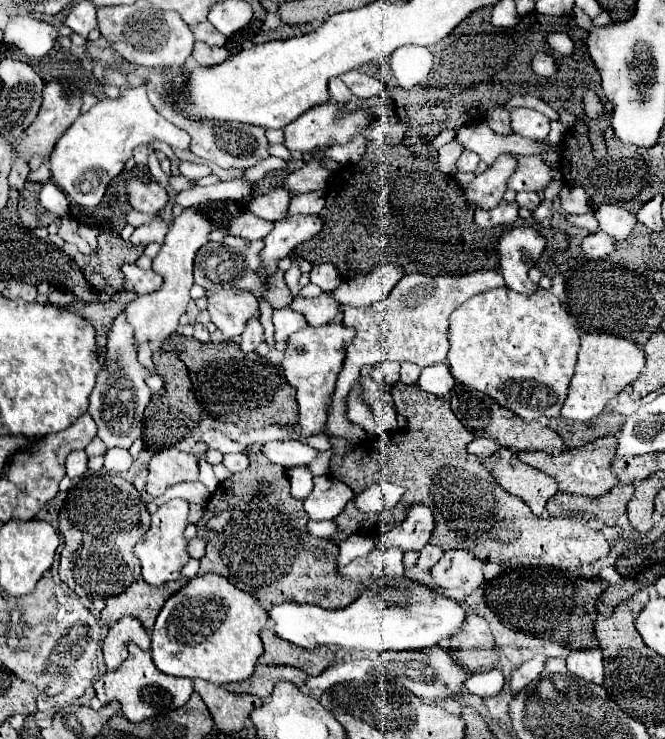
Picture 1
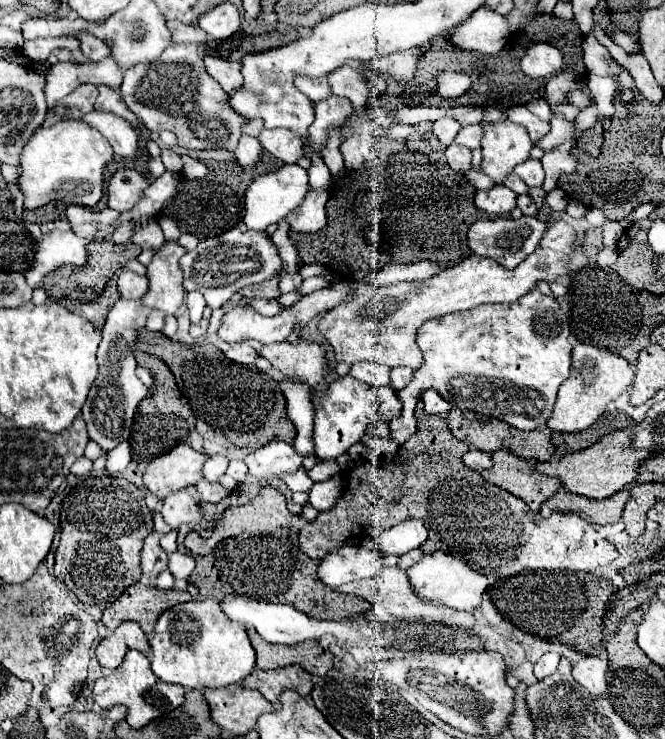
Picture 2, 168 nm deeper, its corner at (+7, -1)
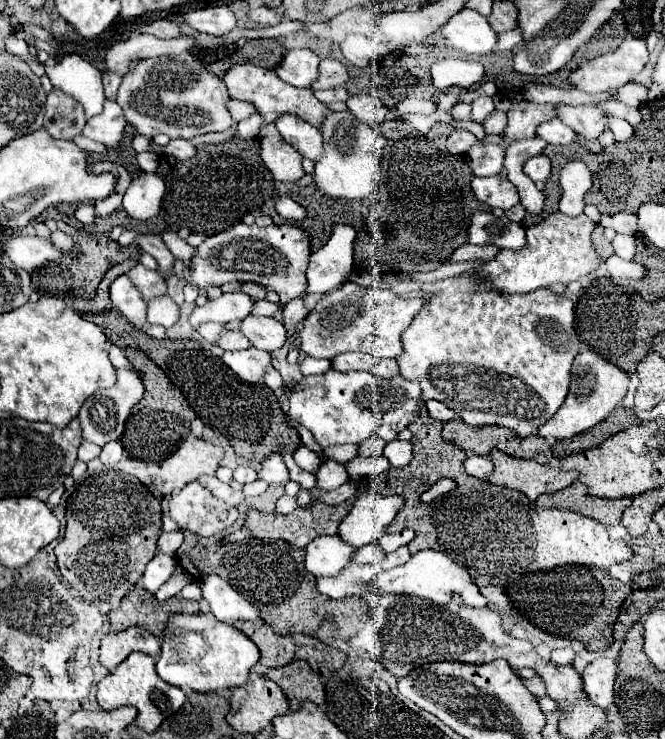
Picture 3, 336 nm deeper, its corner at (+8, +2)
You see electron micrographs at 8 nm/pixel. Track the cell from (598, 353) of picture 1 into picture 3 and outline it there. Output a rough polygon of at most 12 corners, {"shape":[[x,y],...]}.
{"shape":[[578,353],[566,401],[538,429],[570,437],[602,423],[628,391],[622,369]]}

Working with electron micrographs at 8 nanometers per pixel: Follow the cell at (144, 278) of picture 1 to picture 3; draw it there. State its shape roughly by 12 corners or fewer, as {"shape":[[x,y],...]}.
{"shape":[[128,275],[110,285],[110,299],[132,327],[146,325],[146,303]]}

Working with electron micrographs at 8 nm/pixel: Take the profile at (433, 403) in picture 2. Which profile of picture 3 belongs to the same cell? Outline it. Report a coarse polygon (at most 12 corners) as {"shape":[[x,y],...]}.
{"shape":[[426,401],[428,413],[448,423],[456,413],[440,401]]}

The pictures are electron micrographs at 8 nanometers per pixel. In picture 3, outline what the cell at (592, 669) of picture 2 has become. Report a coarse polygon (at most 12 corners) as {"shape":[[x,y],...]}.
{"shape":[[600,657],[584,669],[584,691],[606,709],[614,703],[618,663]]}

